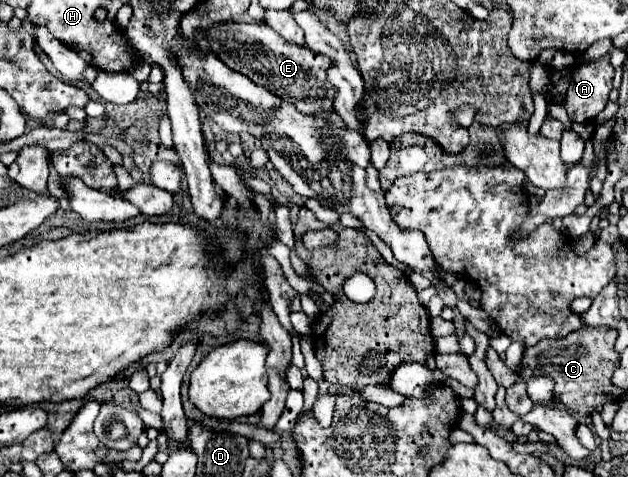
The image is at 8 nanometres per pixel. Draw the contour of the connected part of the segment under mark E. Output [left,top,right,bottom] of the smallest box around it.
[208,22,336,114]

